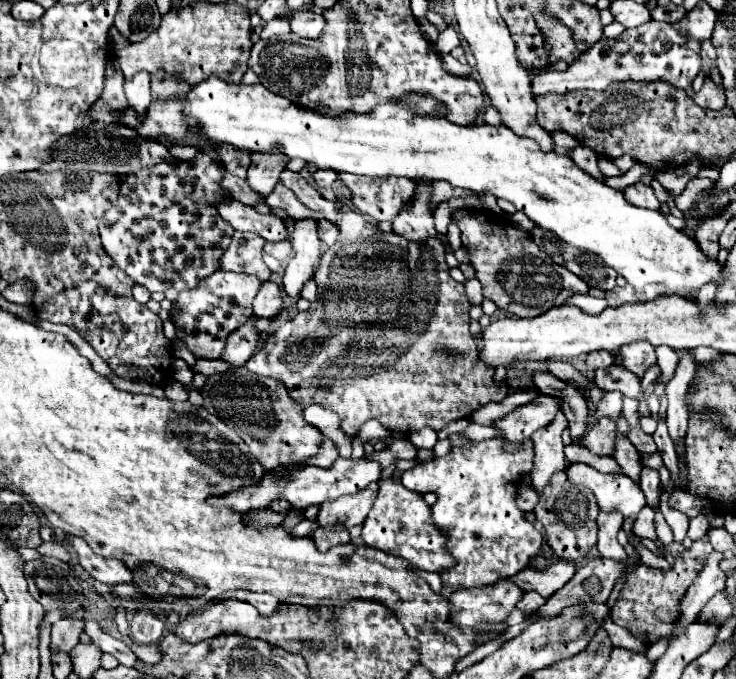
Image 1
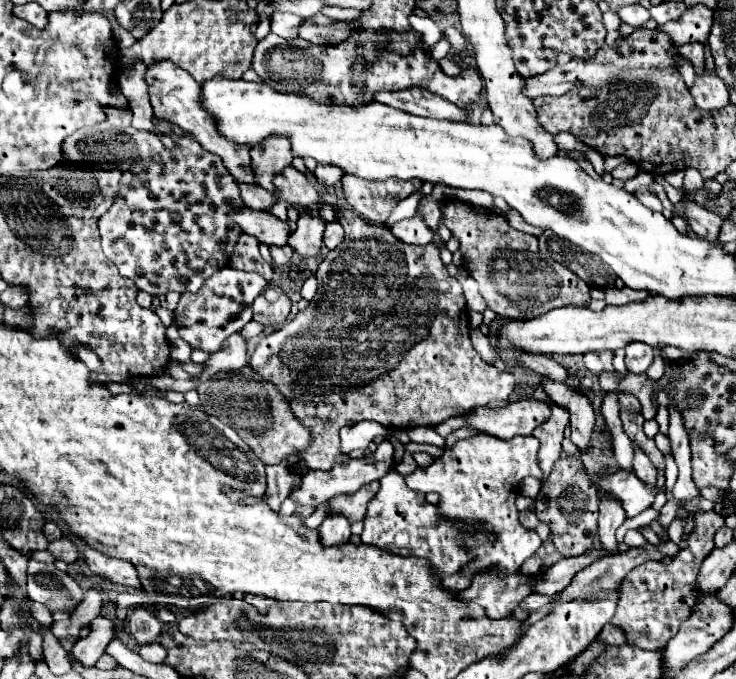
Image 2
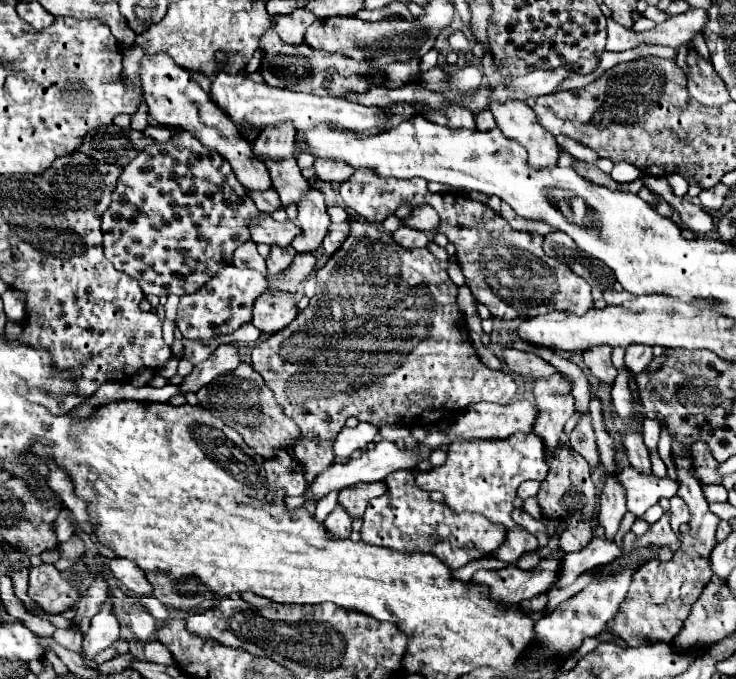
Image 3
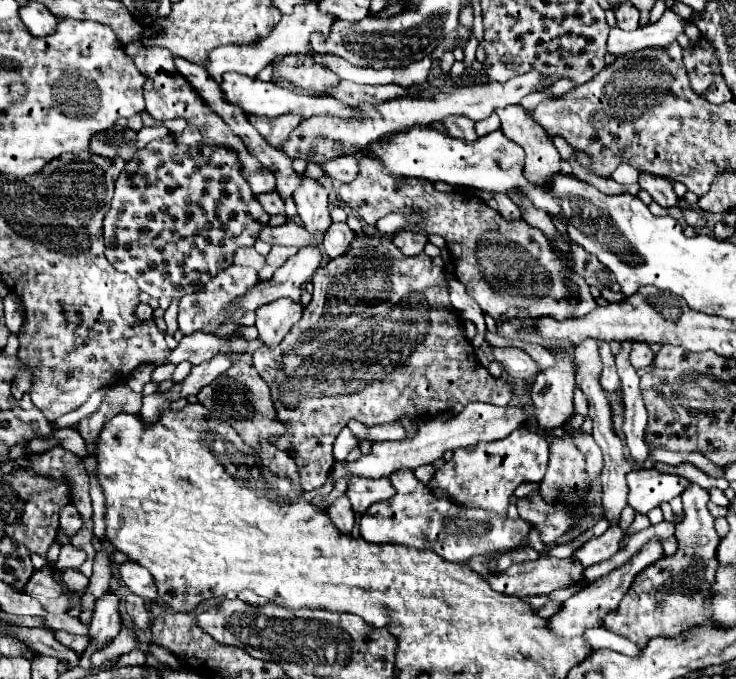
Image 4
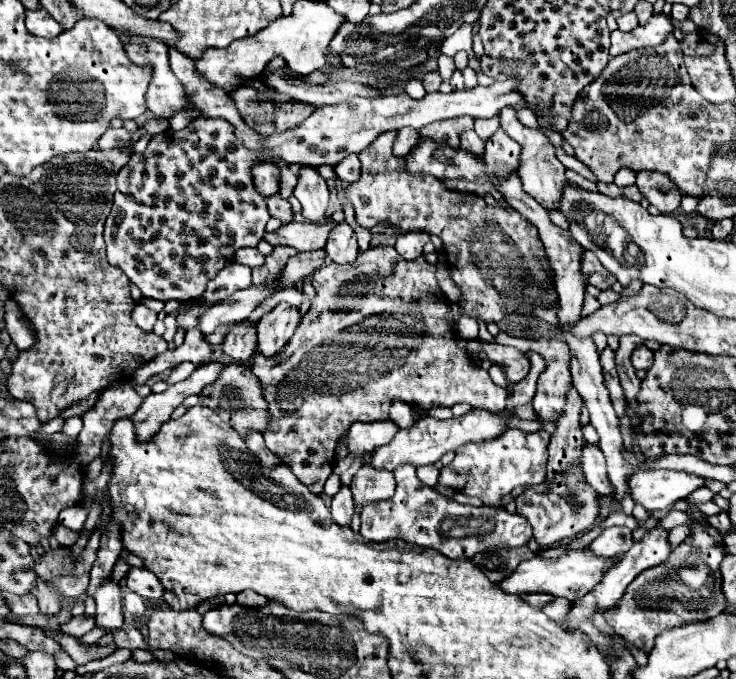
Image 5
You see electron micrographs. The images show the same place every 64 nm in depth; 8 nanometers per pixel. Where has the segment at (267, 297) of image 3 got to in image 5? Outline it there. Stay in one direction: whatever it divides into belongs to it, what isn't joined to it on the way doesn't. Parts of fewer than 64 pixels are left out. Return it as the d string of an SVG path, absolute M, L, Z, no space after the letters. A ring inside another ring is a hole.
M282 302L258 320L258 352L264 356L278 354L292 338L302 314L298 308Z

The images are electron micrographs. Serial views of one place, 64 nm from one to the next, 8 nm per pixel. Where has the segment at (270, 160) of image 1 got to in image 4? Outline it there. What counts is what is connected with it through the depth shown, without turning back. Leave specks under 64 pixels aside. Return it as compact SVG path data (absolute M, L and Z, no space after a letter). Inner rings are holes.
M284 114L284 118L250 118L250 122L270 146L280 150L292 130L300 124L300 118L296 118L296 114Z

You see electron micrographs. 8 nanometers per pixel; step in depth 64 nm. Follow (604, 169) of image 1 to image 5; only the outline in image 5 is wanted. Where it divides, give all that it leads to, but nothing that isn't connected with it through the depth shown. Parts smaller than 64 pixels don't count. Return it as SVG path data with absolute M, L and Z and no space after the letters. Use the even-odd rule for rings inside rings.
M622 168L622 170L618 170L616 176L614 176L614 184L618 184L620 188L630 186L630 184L636 184L636 172L630 170L630 168Z

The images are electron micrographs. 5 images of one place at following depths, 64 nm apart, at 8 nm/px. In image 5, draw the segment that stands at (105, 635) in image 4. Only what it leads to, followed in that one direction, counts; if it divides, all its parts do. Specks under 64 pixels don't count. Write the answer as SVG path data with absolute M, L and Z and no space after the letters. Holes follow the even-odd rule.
M110 580L104 582L94 598L96 598L96 628L104 628L106 632L116 632L124 624L122 596L118 584Z

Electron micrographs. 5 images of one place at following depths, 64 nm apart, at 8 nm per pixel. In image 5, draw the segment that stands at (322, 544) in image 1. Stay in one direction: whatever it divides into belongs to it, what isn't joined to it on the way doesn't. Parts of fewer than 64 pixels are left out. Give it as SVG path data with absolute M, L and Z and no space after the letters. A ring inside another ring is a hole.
M346 486L340 488L340 492L332 498L332 518L336 524L340 526L350 526L352 516L354 516L354 502L352 502L352 494Z

